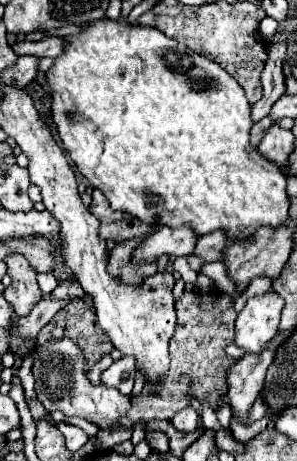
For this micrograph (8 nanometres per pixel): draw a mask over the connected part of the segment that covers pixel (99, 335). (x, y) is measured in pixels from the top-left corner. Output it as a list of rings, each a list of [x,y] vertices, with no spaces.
[[[88,295],[82,297],[82,299],[70,299],[68,305],[64,309],[60,309],[58,315],[54,315],[54,319],[50,319],[50,323],[46,323],[42,327],[42,331],[38,333],[36,345],[42,347],[42,343],[46,343],[46,341],[58,341],[58,339],[64,339],[64,337],[72,339],[78,345],[78,349],[80,349],[80,353],[84,357],[84,369],[86,371],[90,367],[94,367],[104,355],[112,353],[112,349],[114,349],[110,339],[106,339],[106,333],[102,331],[102,327],[98,327],[96,311],[94,311],[94,301]]]

